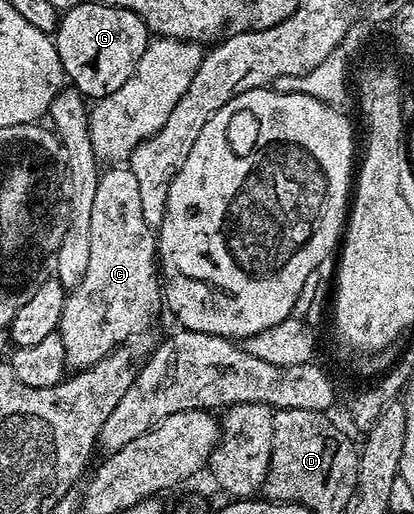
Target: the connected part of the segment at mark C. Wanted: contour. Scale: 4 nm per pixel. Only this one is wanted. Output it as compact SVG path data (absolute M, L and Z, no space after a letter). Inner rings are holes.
M108 167L99 174L97 191L94 194L93 211L90 216L90 253L89 262L86 264L85 274L75 288L67 294L62 319L60 320L59 334L64 344L64 360L67 368L72 371L88 369L91 365L96 365L108 353L121 348L135 333L140 333L152 321L152 316L162 309L162 277L158 272L158 237L157 234L146 223L145 216L142 215L142 198L138 191L138 179L134 179L134 171L127 167Z

